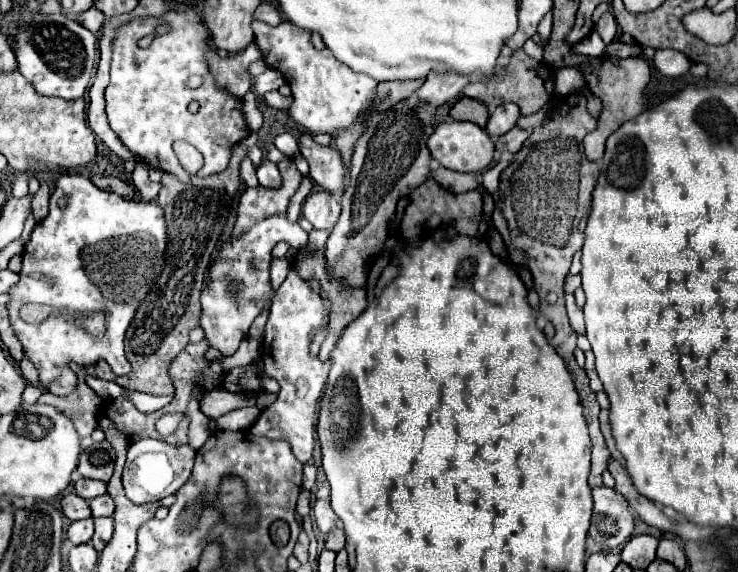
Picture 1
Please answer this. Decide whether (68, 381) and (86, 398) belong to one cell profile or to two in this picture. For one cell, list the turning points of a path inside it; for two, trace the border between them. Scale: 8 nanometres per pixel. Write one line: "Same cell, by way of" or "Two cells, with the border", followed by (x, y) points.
Two cells, with the border (45, 390), (49, 391), (51, 394), (54, 394), (55, 396), (70, 396), (72, 393), (75, 393), (75, 390), (78, 386), (78, 379), (80, 377)

